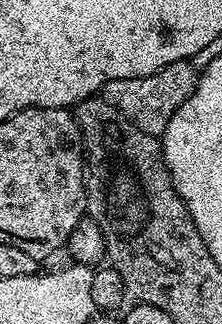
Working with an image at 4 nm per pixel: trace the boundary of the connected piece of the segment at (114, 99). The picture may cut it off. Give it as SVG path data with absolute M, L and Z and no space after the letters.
M192 61L176 62L167 64L167 68L151 76L111 80L103 87L103 97L120 112L122 118L143 128L143 132L160 136L164 134L171 116L175 116L179 104L183 104L183 100L187 100L191 92L195 92L198 77L198 67L194 66Z

